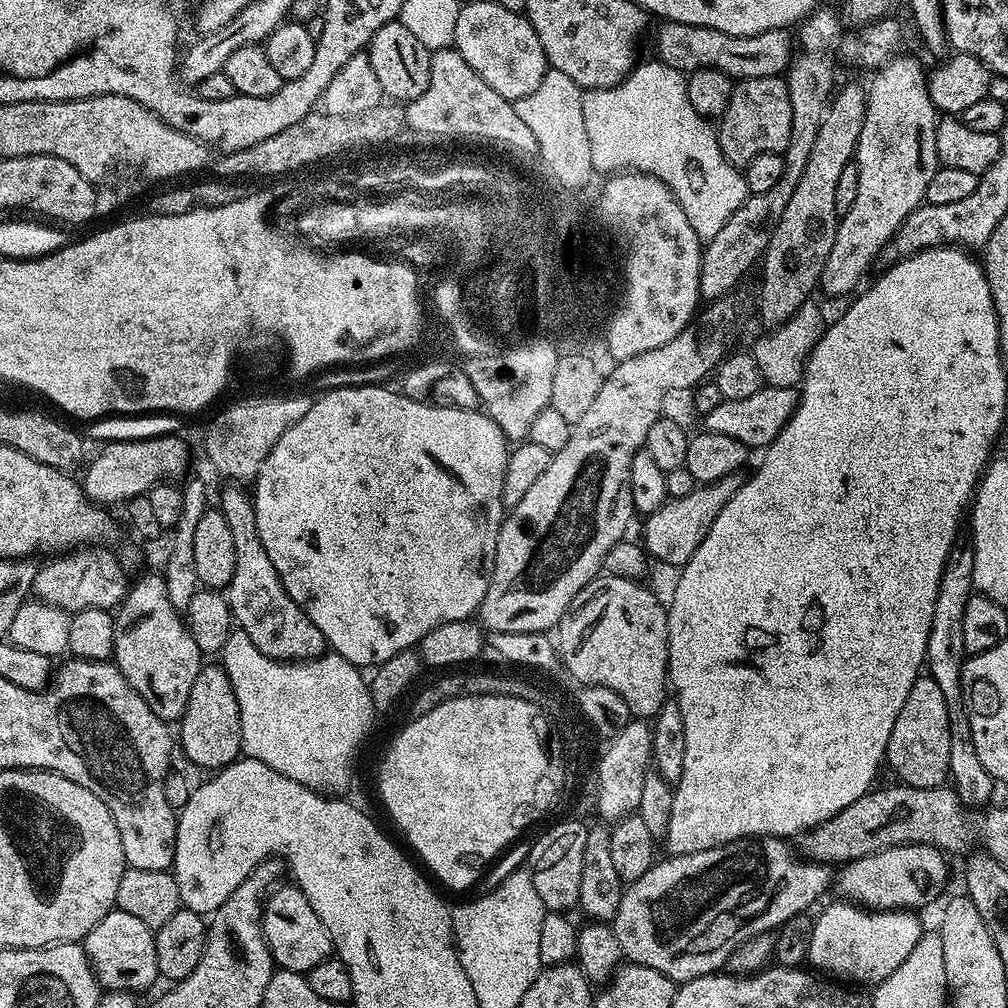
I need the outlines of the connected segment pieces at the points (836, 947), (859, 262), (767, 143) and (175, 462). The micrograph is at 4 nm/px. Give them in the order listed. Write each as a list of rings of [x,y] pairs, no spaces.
[[[856,902],[843,903],[832,904],[820,917],[818,915],[815,917],[806,957],[807,963],[809,965],[812,963],[813,969],[840,982],[851,982],[856,986],[864,986],[860,984],[877,986],[884,979],[890,978],[910,956],[914,946],[918,945],[922,933],[920,920],[916,917],[917,913],[912,910],[869,910]]]
[[[897,58],[884,65],[875,73],[872,85],[867,85],[868,105],[866,118],[862,126],[862,134],[856,143],[854,163],[858,166],[858,198],[854,198],[854,206],[839,217],[836,226],[834,247],[830,250],[830,258],[826,258],[826,266],[820,275],[819,291],[828,296],[844,296],[847,292],[855,293],[861,287],[860,279],[872,268],[876,255],[884,247],[891,245],[896,232],[906,222],[906,218],[914,209],[925,203],[926,186],[930,186],[930,178],[934,178],[938,167],[936,158],[936,125],[938,113],[930,102],[925,69],[920,69],[916,60]]]
[[[779,75],[735,81],[730,102],[718,117],[716,137],[724,157],[741,170],[747,169],[760,154],[783,154],[792,140],[792,107],[787,79]]]
[[[173,434],[146,440],[105,443],[101,452],[93,460],[91,457],[83,469],[84,495],[97,506],[123,505],[137,496],[147,494],[158,483],[175,481],[175,476],[182,475],[188,468],[188,448],[179,438],[179,435]]]

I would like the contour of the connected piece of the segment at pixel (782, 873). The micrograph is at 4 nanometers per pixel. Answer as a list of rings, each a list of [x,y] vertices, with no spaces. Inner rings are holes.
[[[749,836],[698,854],[657,859],[642,878],[625,887],[622,902],[618,902],[616,916],[610,922],[623,959],[650,966],[674,982],[711,976],[719,973],[746,941],[771,933],[800,912],[808,912],[834,880],[834,872],[829,865],[802,858],[788,844],[791,843],[787,839],[778,836]]]

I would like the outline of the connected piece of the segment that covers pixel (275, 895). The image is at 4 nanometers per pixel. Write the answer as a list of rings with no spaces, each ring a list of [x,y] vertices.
[[[288,882],[285,888],[280,887],[273,887],[267,893],[262,905],[260,929],[264,931],[264,941],[268,943],[268,949],[270,950],[273,961],[283,971],[307,974],[314,966],[318,966],[318,962],[329,959],[333,955],[332,939],[326,930],[326,926],[322,926],[322,918],[318,918],[318,914],[314,914],[314,906],[310,906],[306,894],[302,894],[302,890],[297,888],[295,883],[292,882]]]

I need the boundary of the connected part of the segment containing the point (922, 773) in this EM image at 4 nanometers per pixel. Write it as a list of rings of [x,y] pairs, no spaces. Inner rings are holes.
[[[921,674],[910,686],[910,698],[902,706],[894,730],[890,730],[887,767],[896,771],[896,780],[910,788],[938,788],[949,779],[950,718],[946,718],[946,698],[932,677]]]

